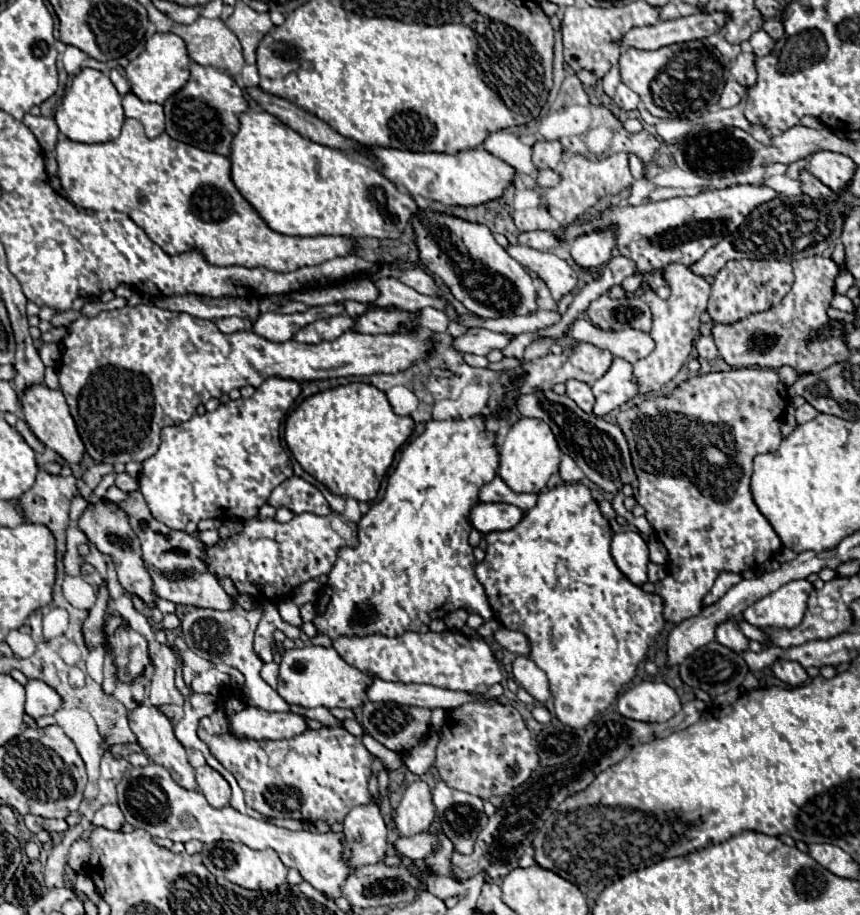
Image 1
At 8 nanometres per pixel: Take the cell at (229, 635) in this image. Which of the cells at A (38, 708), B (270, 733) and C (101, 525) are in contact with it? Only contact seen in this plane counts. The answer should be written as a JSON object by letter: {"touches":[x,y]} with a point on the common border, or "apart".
{"A":"apart","B":{"touches":[268,710]},"C":"apart"}

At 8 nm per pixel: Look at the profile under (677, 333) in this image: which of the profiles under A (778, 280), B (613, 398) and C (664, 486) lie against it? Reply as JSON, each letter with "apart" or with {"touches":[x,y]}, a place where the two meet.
{"A":{"touches":[708,299]},"B":{"touches":[636,380]},"C":{"touches":[650,395]}}

